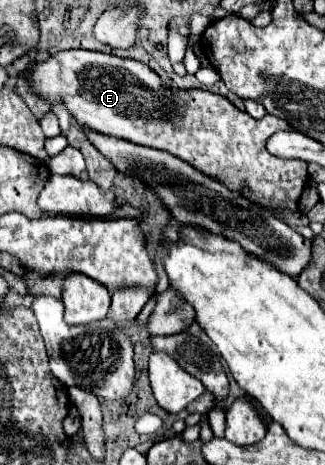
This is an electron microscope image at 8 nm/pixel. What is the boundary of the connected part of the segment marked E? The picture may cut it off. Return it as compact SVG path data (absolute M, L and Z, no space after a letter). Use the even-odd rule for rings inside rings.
M70 49L50 55L46 61L38 61L30 65L30 71L26 75L34 95L44 99L50 109L56 103L62 103L70 117L96 133L122 137L136 145L146 145L154 149L168 151L186 163L198 167L198 171L218 177L228 189L234 189L248 197L250 201L258 205L266 205L270 209L276 207L288 207L296 209L298 199L308 183L308 163L302 159L280 159L268 153L266 141L270 135L274 135L280 129L290 129L290 125L284 119L278 119L274 115L264 115L262 119L252 119L246 111L238 111L226 97L208 93L208 91L178 91L172 93L160 77L146 67L140 61L122 59L98 51L86 51L86 49Z

